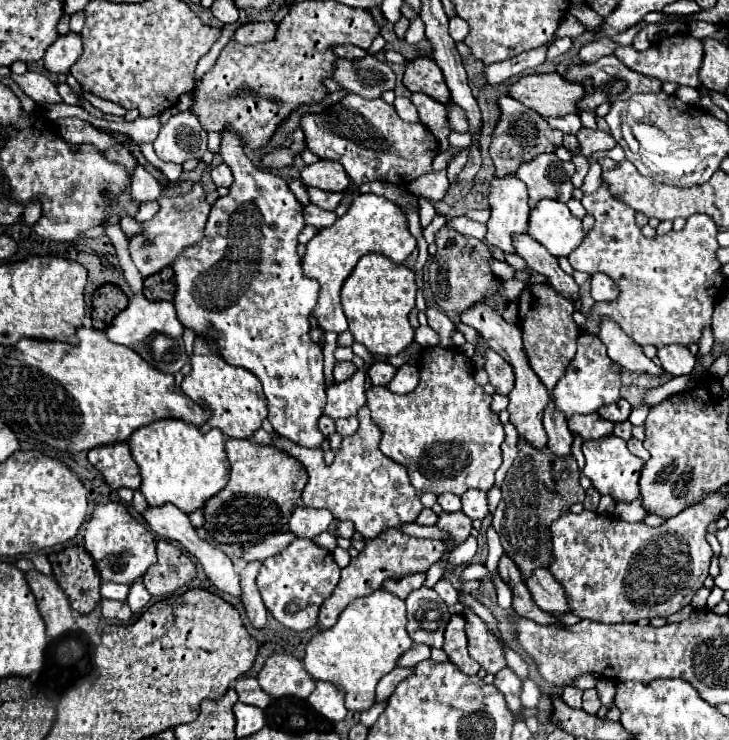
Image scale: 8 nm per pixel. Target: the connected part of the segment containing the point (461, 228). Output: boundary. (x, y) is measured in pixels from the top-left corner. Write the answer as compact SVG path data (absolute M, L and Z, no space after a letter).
M456 216L452 220L446 222L446 226L454 228L456 232L464 234L464 236L472 236L472 238L478 238L478 240L484 240L484 234L486 234L486 226L480 224L480 222L474 222L466 216Z

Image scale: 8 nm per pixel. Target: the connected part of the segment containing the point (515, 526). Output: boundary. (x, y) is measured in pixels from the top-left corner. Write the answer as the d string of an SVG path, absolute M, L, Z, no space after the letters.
M526 440L518 442L518 456L502 482L502 500L492 514L492 526L500 534L506 554L516 562L526 578L534 568L548 568L552 560L550 524L560 518L574 502L584 500L584 488L578 482L580 470L574 456L558 458L548 448L536 450Z

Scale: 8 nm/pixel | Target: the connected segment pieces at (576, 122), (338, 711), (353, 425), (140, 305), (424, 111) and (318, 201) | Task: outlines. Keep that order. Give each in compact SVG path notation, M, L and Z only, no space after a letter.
M576 114L576 116L564 116L564 118L546 118L546 122L548 122L552 128L558 128L558 130L562 130L562 132L572 132L572 134L576 134L578 128L582 128L578 114Z
M318 680L316 690L310 694L308 702L314 706L316 712L320 712L328 720L342 720L346 716L346 706L344 706L344 692L336 688L336 684L328 684Z
M356 416L336 420L336 432L338 432L338 434L342 434L342 436L354 436L356 430L358 430L358 420L356 420Z
M134 296L124 312L112 320L110 328L106 328L108 340L116 344L124 344L138 352L152 368L164 374L176 374L186 362L188 354L182 342L182 324L176 318L176 310L172 302L150 302L144 296Z
M416 92L410 96L412 104L418 108L422 124L428 126L428 130L438 138L439 151L448 150L448 134L450 130L446 128L446 108L438 100L432 100L428 94Z
M304 186L304 188L308 190L310 202L316 204L318 208L322 208L322 210L336 210L336 206L338 206L340 200L342 200L342 194L340 194L340 192L324 192L324 190L318 190L318 188L308 188L308 186Z

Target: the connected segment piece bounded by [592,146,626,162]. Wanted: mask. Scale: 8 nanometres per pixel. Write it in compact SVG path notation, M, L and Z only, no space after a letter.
M614 146L612 150L606 150L606 152L596 152L592 155L594 160L598 160L603 157L612 158L612 160L616 162L620 162L626 160L626 156L624 156L624 150L620 148L620 146Z

